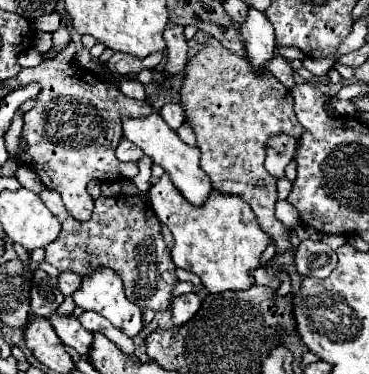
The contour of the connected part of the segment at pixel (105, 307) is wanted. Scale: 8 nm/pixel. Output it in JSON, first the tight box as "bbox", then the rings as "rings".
{"bbox":[73,269,143,339],"rings":[[[95,269],[91,277],[83,279],[83,285],[79,291],[75,291],[73,299],[83,311],[103,315],[131,339],[143,329],[141,309],[127,301],[123,283],[111,269]]]}

